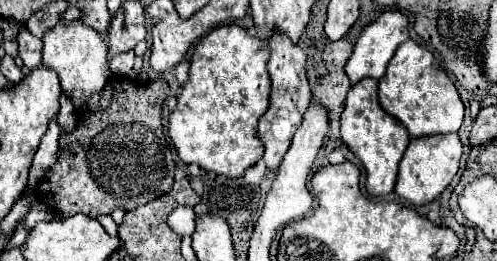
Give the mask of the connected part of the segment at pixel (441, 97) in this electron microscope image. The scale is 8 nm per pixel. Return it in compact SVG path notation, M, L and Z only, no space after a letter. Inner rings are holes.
M413 40L397 48L385 76L379 80L379 104L407 128L411 138L457 132L463 122L463 102L453 80L435 62L433 54Z

